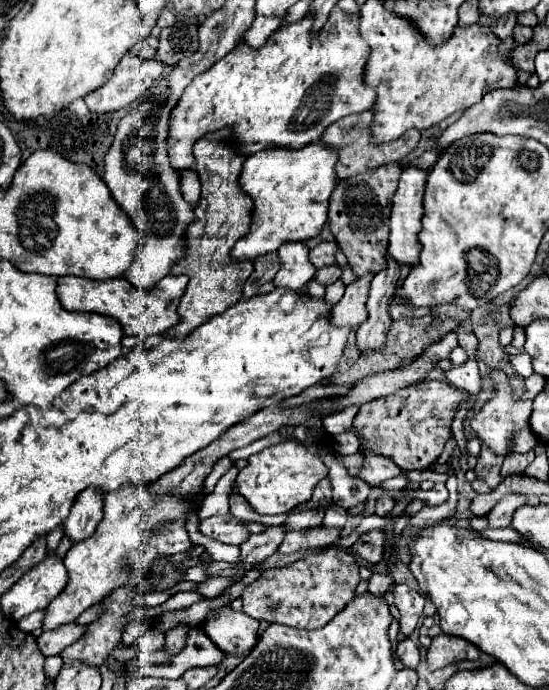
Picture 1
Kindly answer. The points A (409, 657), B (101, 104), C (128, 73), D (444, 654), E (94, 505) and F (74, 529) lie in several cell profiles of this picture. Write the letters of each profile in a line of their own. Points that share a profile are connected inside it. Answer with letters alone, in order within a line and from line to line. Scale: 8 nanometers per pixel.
A
B C
D
E F

